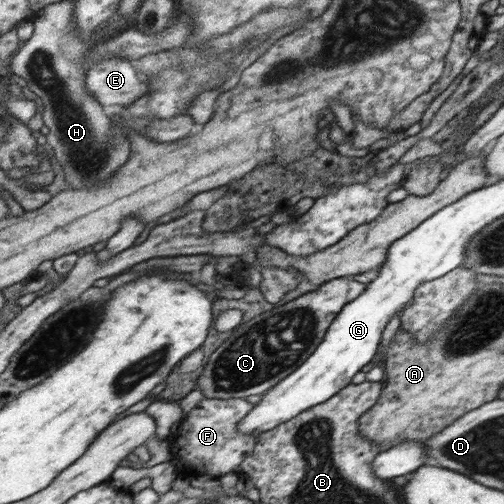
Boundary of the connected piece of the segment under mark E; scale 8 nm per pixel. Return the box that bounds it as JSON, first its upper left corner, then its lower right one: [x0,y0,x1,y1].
[83,57,147,108]

